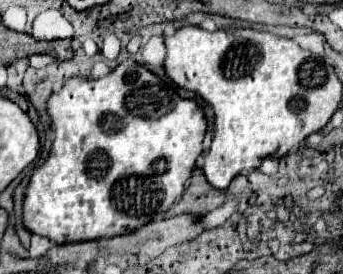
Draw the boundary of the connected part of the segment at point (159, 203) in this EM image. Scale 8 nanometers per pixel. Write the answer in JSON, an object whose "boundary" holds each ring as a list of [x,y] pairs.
{"boundary":[[[135,60],[121,62],[103,78],[71,78],[47,100],[55,134],[49,158],[39,166],[23,200],[23,226],[51,242],[81,242],[133,232],[159,216],[183,194],[195,160],[201,156],[207,120],[195,100],[185,100],[167,82]]]}

